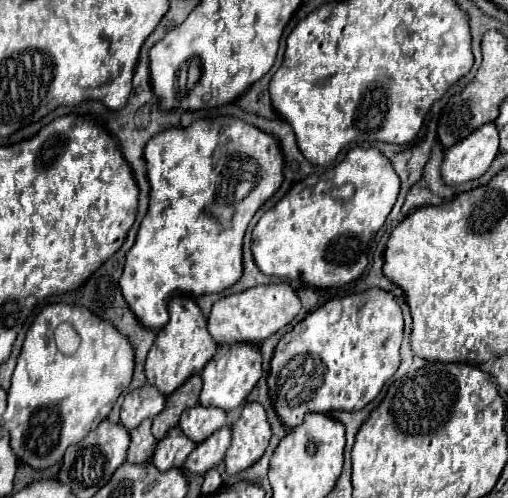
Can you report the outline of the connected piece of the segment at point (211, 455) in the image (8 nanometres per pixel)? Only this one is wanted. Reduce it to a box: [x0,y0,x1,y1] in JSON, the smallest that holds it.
[183,424,231,474]

